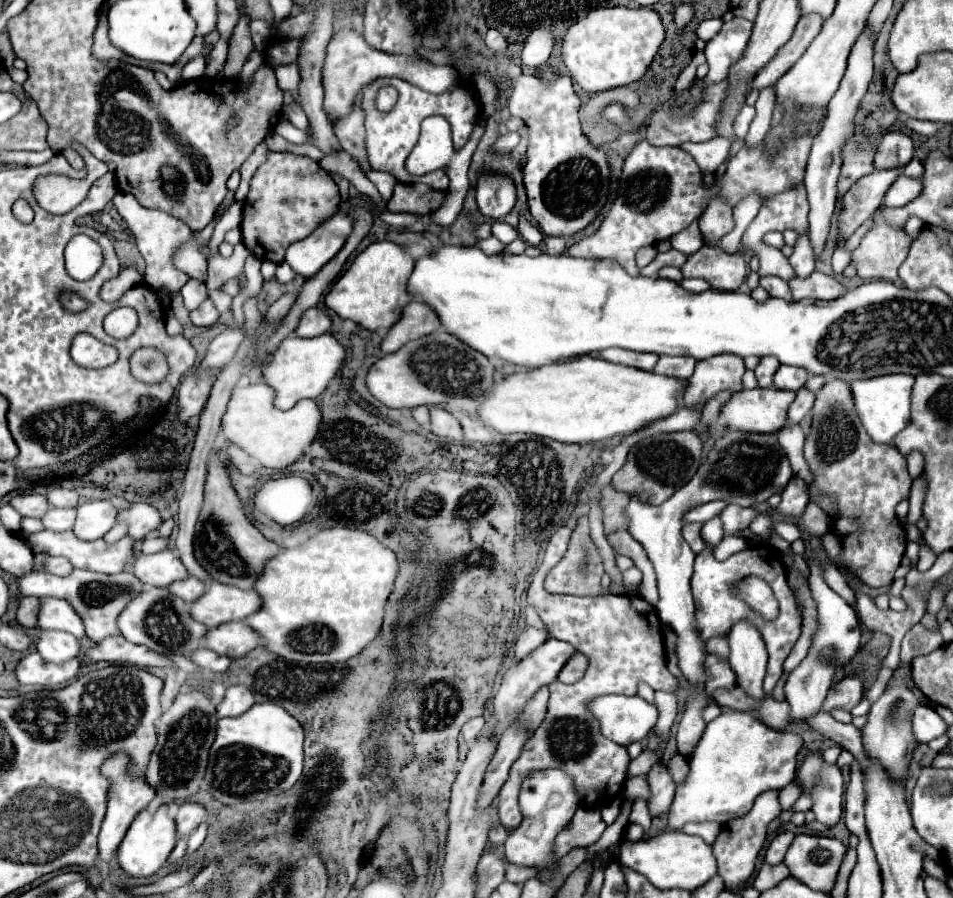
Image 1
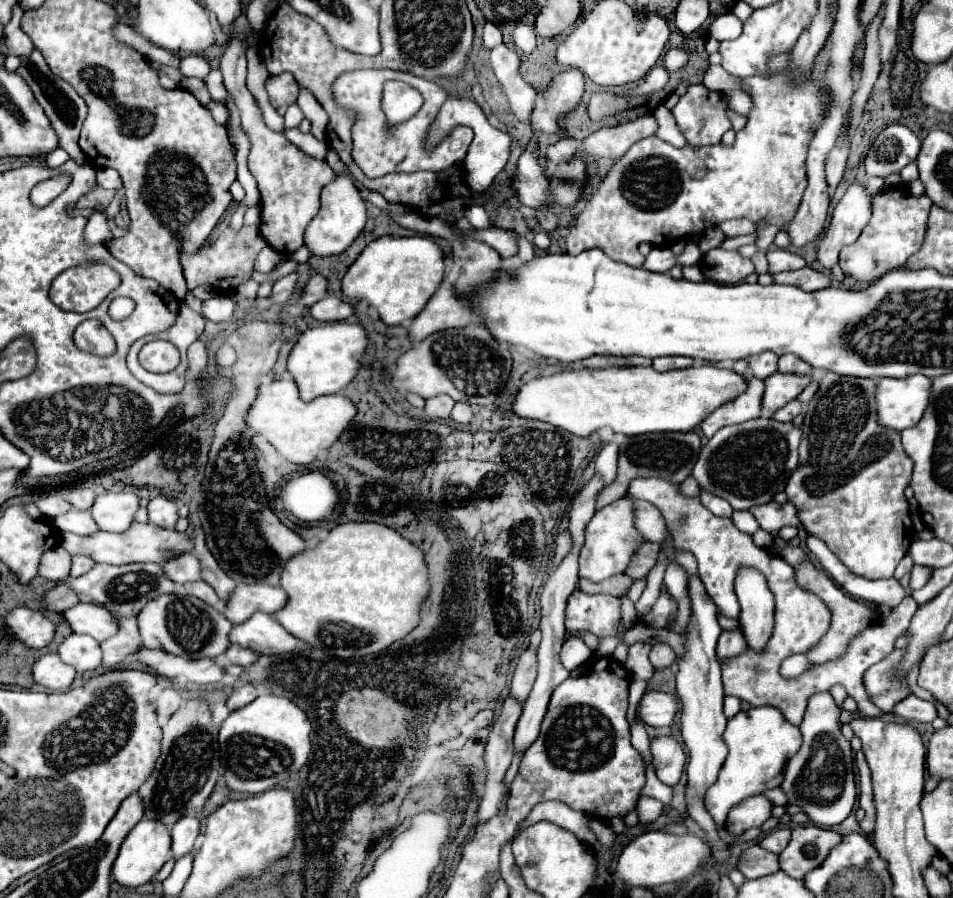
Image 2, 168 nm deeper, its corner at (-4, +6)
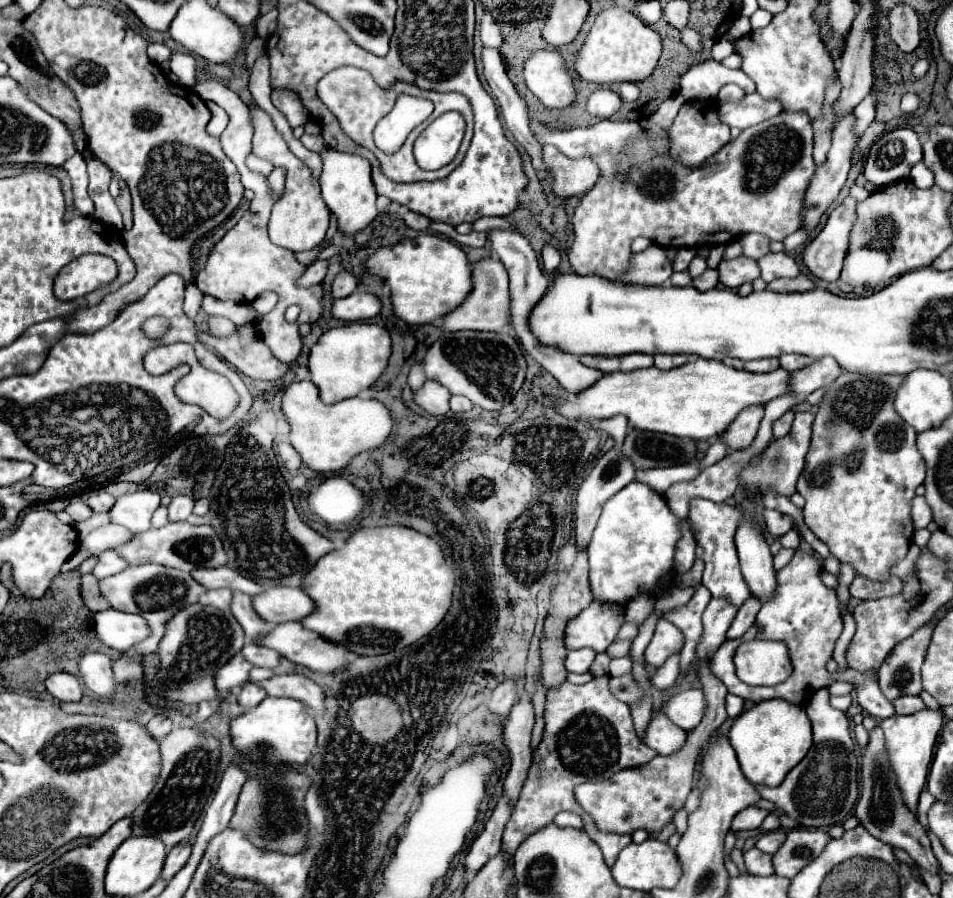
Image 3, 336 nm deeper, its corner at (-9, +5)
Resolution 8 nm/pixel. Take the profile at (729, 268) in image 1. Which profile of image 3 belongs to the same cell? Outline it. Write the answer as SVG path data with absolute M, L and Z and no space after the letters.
M745 255L737 257L737 259L721 261L717 271L719 271L719 283L729 287L729 289L737 289L745 281L755 281L759 277L759 273L761 273L757 261L749 259Z

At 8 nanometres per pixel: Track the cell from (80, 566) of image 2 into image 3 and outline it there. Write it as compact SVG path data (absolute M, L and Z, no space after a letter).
M105 551L105 553L97 555L97 565L93 567L91 573L93 573L97 579L103 579L103 577L107 577L107 575L115 575L115 573L123 571L125 567L127 567L127 563L125 563L121 557L117 557L115 551Z

